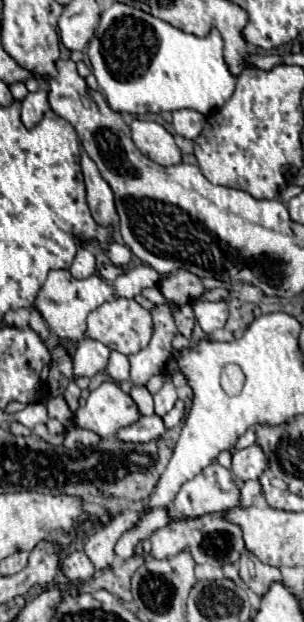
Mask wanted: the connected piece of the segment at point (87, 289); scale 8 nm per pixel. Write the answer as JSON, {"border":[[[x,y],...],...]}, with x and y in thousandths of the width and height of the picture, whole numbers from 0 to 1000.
{"border":[[[171,434],[145,453],[145,460],[125,469],[118,479],[118,495],[132,498],[132,505],[151,511],[151,518],[164,521],[164,531],[197,540],[204,547],[243,547],[263,550],[283,543],[283,511],[303,498],[316,498],[329,489],[355,486],[355,482],[382,482],[382,463],[375,457],[349,453],[336,444],[309,441],[283,450],[250,450],[230,444],[224,434]]]}

